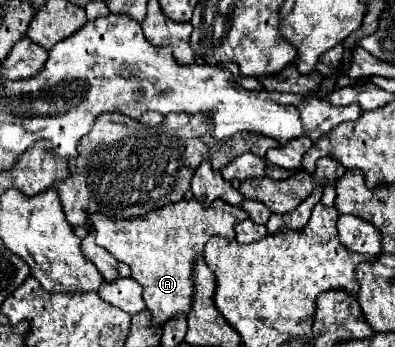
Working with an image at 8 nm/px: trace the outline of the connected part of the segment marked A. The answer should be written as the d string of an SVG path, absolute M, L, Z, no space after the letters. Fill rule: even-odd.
M196 198L166 204L140 218L114 220L102 214L88 214L88 222L96 234L96 244L106 248L118 262L126 262L132 278L142 286L142 298L152 314L154 326L162 326L174 314L188 314L192 302L192 266L194 256L204 252L204 244L212 236L234 240L238 216L234 208L204 208Z

